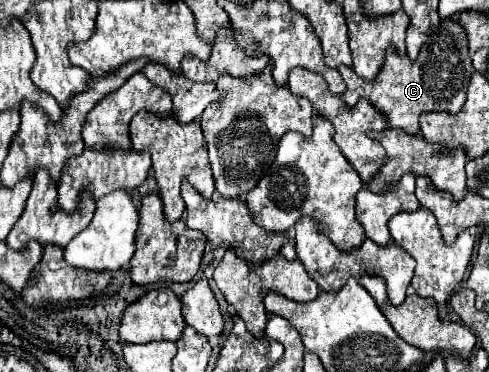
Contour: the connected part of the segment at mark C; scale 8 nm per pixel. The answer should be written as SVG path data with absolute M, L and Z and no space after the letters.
M453 17L453 21L441 21L437 33L429 35L429 41L421 47L417 61L411 63L407 57L399 57L395 49L389 49L377 81L361 81L361 77L345 65L341 65L339 73L347 85L347 91L343 93L347 107L353 107L359 99L367 99L377 107L377 111L381 111L389 129L399 127L411 135L419 135L419 117L423 113L441 111L453 115L461 111L473 67L469 61L465 33L461 33L461 25L457 25L457 17Z

